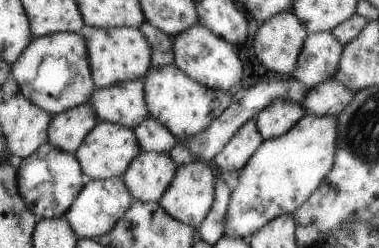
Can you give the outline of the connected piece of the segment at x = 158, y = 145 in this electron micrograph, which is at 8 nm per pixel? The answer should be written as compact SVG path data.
M147 116L138 126L133 128L140 151L168 153L170 148L178 144L177 140L152 117Z

